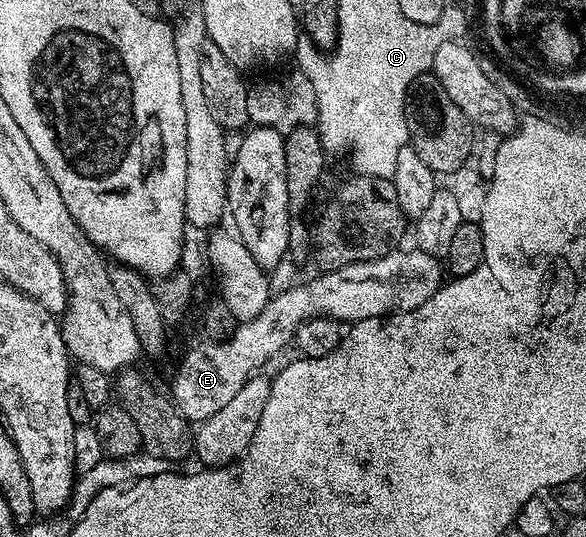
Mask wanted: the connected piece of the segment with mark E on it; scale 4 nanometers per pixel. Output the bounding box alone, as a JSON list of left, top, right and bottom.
[169,247,445,423]

